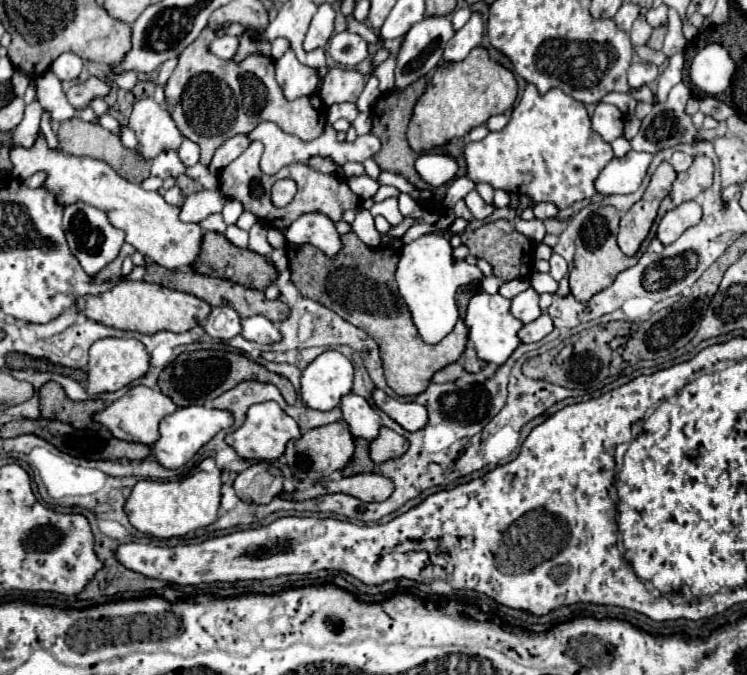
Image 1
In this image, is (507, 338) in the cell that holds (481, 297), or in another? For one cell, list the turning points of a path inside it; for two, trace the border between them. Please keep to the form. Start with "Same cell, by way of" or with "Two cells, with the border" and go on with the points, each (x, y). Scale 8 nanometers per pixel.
Same cell, by way of (500, 334)

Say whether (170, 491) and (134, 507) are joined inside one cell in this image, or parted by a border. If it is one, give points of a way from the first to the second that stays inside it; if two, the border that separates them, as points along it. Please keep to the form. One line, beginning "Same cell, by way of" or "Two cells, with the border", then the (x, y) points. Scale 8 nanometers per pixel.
Same cell, by way of (152, 498)

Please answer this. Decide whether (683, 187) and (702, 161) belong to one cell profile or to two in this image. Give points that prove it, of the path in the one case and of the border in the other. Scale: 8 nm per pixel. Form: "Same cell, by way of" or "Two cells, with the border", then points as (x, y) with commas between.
Same cell, by way of (694, 175)

